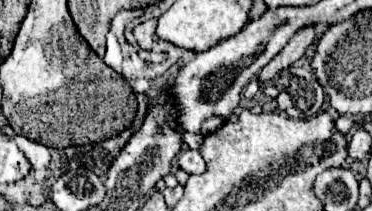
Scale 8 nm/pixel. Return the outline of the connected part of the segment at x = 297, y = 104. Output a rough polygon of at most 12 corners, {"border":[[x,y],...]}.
{"border":[[290,66],[272,82],[278,108],[310,118],[324,90],[310,70]]}

